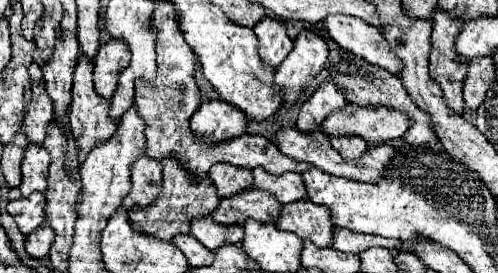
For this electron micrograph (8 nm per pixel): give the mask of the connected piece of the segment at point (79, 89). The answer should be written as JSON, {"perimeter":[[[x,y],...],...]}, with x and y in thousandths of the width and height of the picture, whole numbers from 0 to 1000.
{"perimeter":[[[165,201],[157,216],[157,238],[153,238],[153,267],[149,267],[149,319],[145,319],[145,392],[141,392],[141,473],[145,473],[145,495],[153,502],[157,516],[157,546],[161,546],[161,597],[173,582],[181,538],[189,538],[189,524],[197,516],[213,516],[221,509],[221,495],[233,480],[233,458],[229,458],[229,436],[221,429],[221,363],[205,363],[193,326],[189,326],[189,304],[185,304],[185,260],[189,260],[189,223],[177,216],[173,201]]]}

